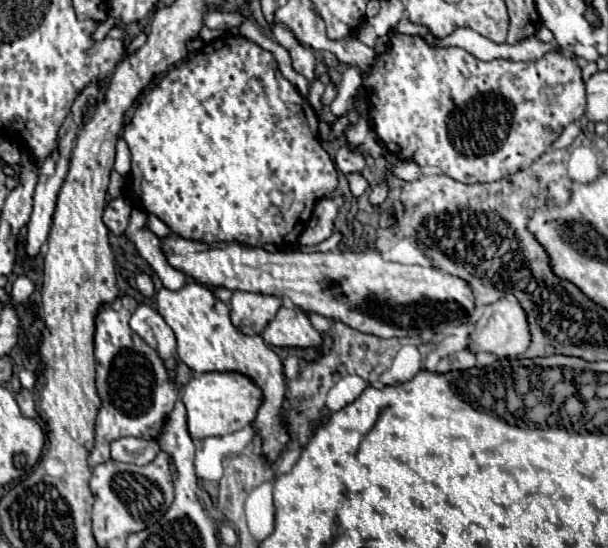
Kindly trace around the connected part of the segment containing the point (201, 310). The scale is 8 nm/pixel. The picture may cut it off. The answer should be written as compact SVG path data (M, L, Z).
M188 282L184 288L172 292L160 288L156 292L156 310L174 330L178 340L178 358L194 372L242 372L252 378L264 394L262 406L254 420L260 436L264 438L262 450L268 460L274 460L288 442L288 432L280 424L282 402L286 400L286 378L282 360L262 340L262 336L248 336L230 322L230 306L214 296L214 292L198 282Z

